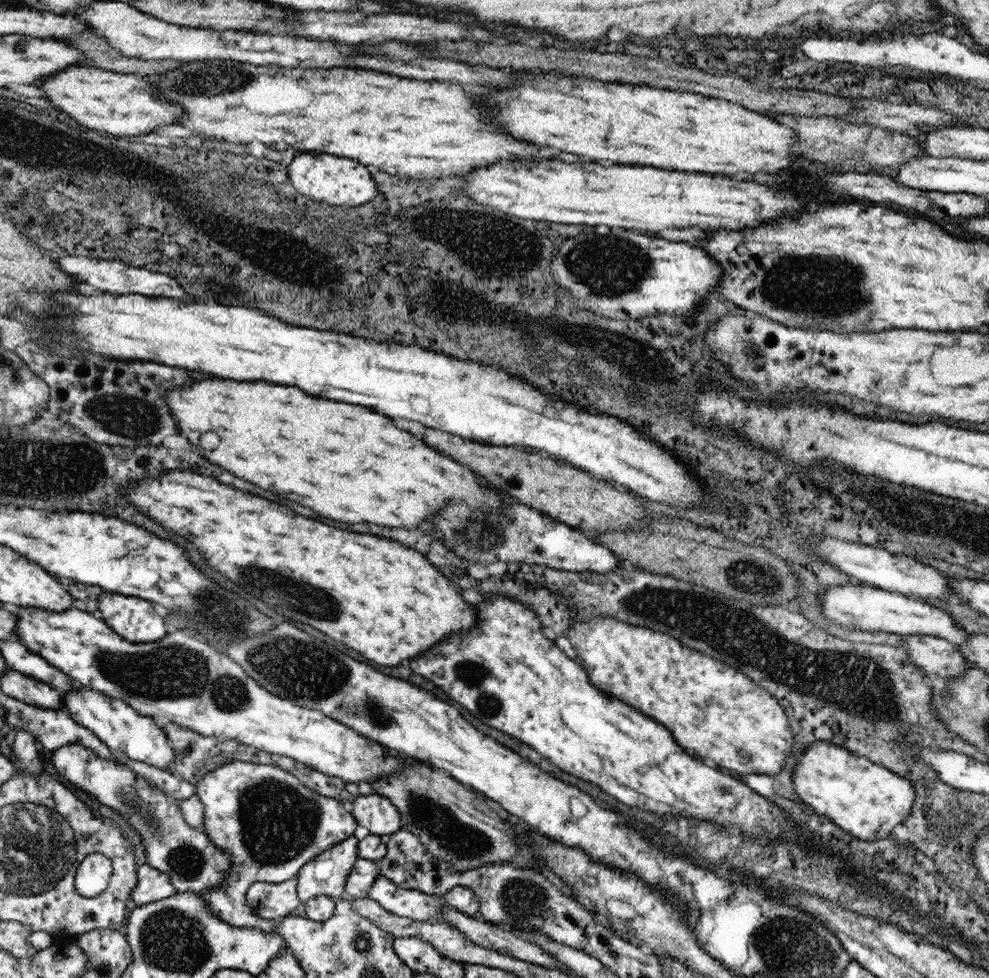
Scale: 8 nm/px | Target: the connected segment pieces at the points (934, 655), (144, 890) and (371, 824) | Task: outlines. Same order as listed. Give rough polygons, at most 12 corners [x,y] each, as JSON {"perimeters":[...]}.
{"perimeters":[[[912,634],[910,661],[927,674],[954,678],[972,667],[957,645]],[[153,865],[137,869],[136,905],[176,894],[172,877]],[[379,794],[360,795],[349,809],[369,834],[401,829],[398,809]]]}

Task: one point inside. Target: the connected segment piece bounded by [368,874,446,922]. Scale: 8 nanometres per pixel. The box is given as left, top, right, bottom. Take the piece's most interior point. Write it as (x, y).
(412, 904)

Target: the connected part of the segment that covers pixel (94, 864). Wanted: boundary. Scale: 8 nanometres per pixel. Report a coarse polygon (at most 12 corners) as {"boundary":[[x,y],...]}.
{"boundary":[[92,853],[77,868],[76,887],[94,898],[109,884],[111,860]]}

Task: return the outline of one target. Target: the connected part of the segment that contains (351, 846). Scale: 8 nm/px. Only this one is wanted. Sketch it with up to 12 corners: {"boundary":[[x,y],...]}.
{"boundary":[[352,835],[306,863],[299,901],[343,896],[360,858]]}

